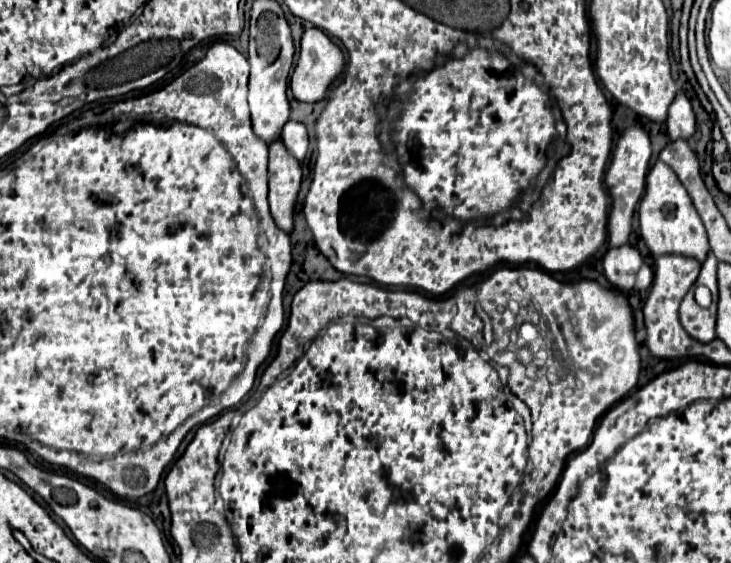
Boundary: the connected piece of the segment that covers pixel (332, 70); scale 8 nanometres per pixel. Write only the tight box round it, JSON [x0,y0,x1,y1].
[290,29,344,103]

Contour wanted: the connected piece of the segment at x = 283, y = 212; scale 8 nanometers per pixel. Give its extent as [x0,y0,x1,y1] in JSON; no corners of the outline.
[268,143,302,233]

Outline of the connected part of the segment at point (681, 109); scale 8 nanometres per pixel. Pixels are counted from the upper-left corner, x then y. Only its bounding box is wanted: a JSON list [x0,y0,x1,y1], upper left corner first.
[668,93,696,141]

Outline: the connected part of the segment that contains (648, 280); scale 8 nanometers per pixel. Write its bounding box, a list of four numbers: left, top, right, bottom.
[636,265,654,291]

